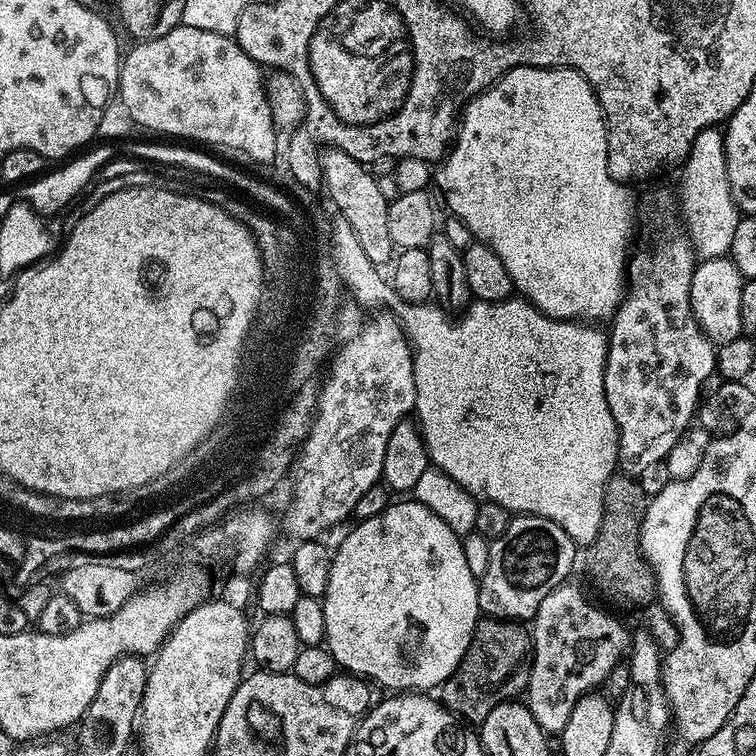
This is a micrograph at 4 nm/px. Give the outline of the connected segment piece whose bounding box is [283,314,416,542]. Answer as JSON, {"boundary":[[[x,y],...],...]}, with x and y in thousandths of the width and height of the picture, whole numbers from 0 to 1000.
{"boundary":[[[493,417],[492,425],[475,435],[475,448],[460,455],[439,491],[434,512],[425,529],[423,553],[407,591],[399,604],[390,604],[392,657],[376,673],[376,704],[388,709],[388,716],[415,714],[427,710],[433,698],[454,690],[471,675],[474,659],[489,648],[505,630],[505,611],[511,606],[511,585],[526,557],[536,554],[550,538],[545,456],[534,442],[533,433],[522,417]]]}

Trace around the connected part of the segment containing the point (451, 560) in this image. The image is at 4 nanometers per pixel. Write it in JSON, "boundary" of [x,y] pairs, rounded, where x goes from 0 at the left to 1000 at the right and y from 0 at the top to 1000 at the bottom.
{"boundary":[[[529,659],[525,664],[515,665],[513,671],[507,672],[495,685],[484,685],[475,689],[455,709],[455,716],[439,730],[439,747],[437,749],[437,770],[431,775],[426,798],[431,812],[431,839],[429,845],[431,856],[444,873],[446,880],[456,890],[480,894],[483,899],[493,906],[504,905],[513,913],[573,913],[581,911],[591,899],[598,896],[606,876],[611,876],[614,869],[612,860],[622,854],[624,840],[630,832],[631,820],[636,819],[635,808],[635,774],[631,762],[619,755],[616,749],[616,733],[614,731],[614,716],[604,709],[574,675],[558,669],[549,659]]]}

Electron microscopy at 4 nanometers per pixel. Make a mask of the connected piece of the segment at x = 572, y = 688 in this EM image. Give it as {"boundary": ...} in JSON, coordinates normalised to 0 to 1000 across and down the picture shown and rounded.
{"boundary":[[[757,771],[739,772],[728,786],[722,786],[722,791],[717,791],[701,825],[704,890],[696,911],[696,930],[706,944],[712,960],[722,971],[738,971],[745,966],[765,923],[798,906],[810,884],[816,882],[821,874],[819,873],[820,866],[825,860],[828,862],[828,853],[833,847],[832,837],[825,837],[824,828],[812,816],[803,815],[794,804],[787,804],[772,790],[771,780]]]}

